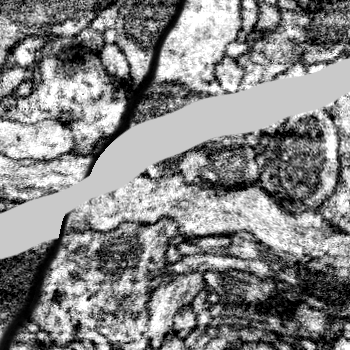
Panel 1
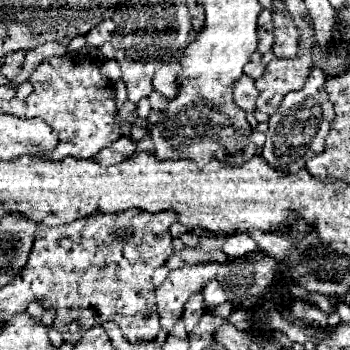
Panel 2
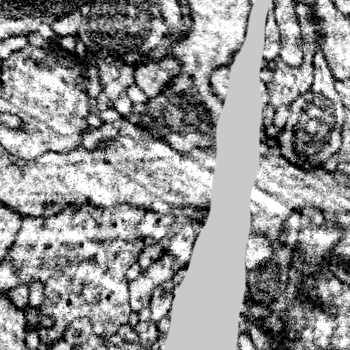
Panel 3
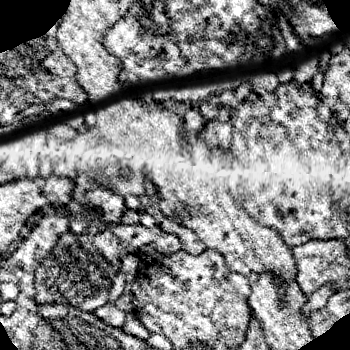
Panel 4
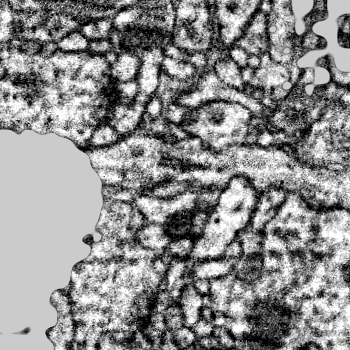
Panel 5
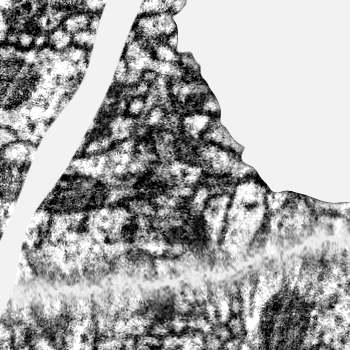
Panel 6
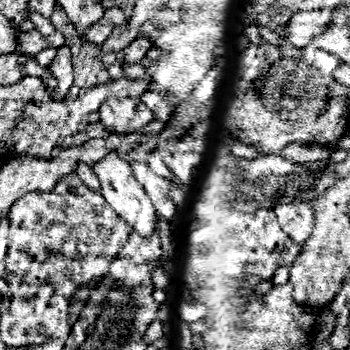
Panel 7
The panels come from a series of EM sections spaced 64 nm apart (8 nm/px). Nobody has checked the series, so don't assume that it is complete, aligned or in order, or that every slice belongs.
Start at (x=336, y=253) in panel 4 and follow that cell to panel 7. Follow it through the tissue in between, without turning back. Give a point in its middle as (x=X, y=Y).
(x=296, y=220)

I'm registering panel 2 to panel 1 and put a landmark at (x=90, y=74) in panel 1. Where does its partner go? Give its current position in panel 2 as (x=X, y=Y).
(x=83, y=82)

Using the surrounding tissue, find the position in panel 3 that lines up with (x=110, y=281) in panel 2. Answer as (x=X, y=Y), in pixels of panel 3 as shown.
(x=86, y=275)

